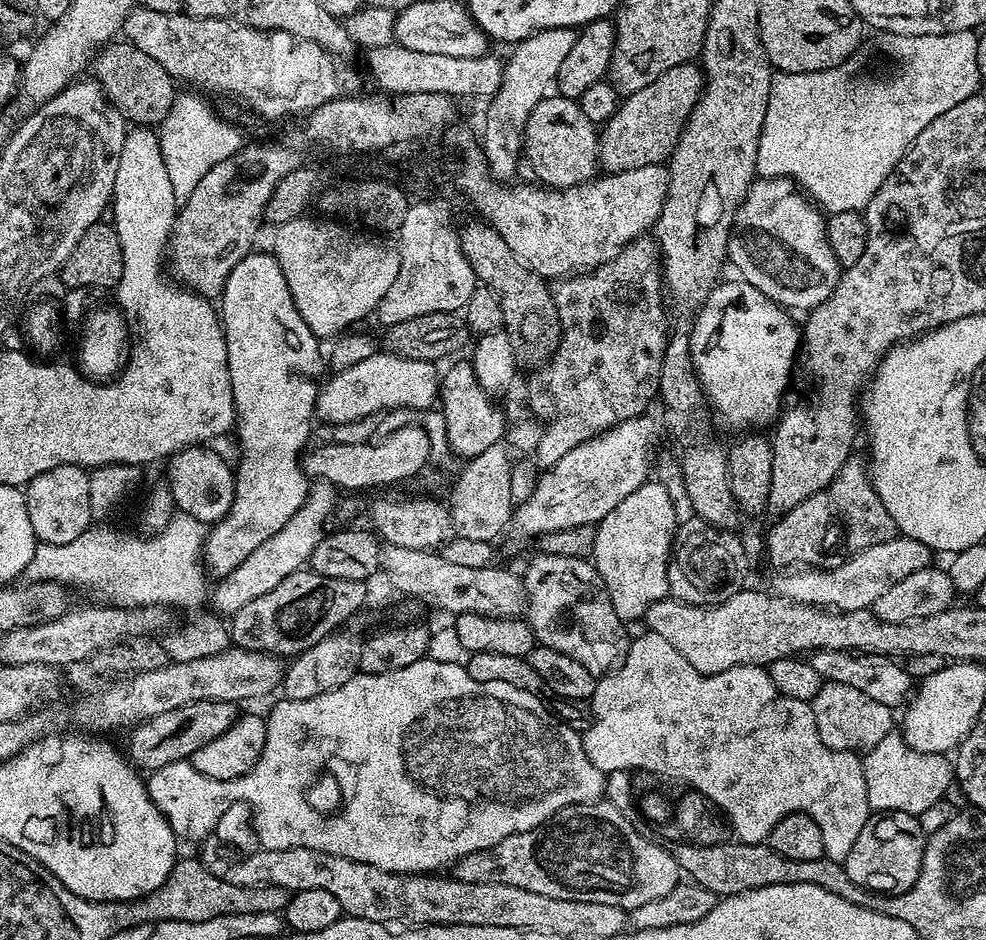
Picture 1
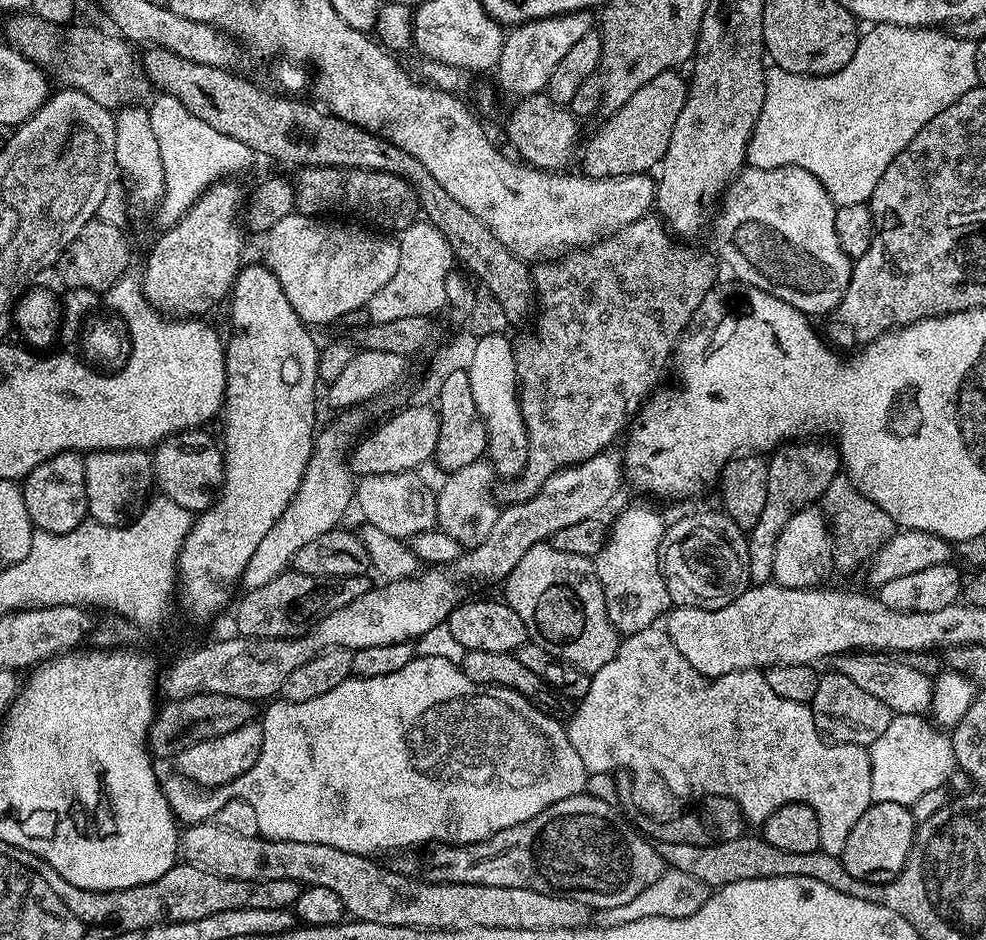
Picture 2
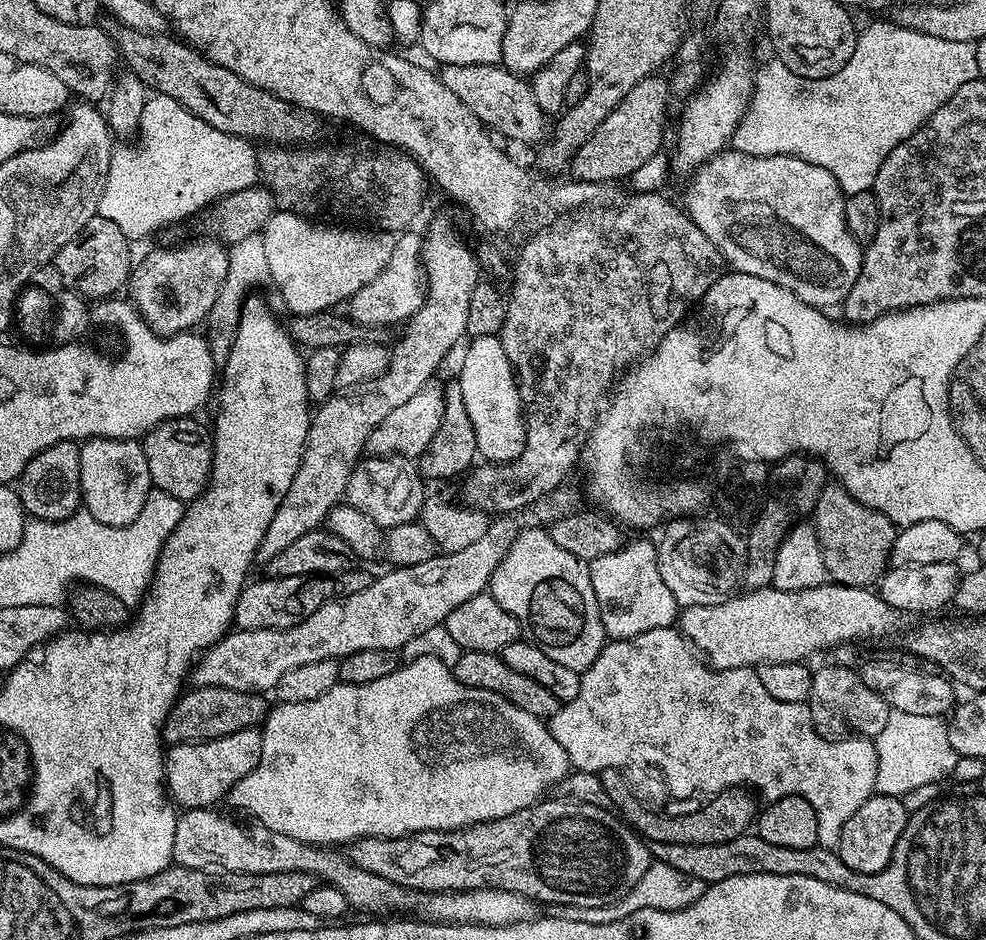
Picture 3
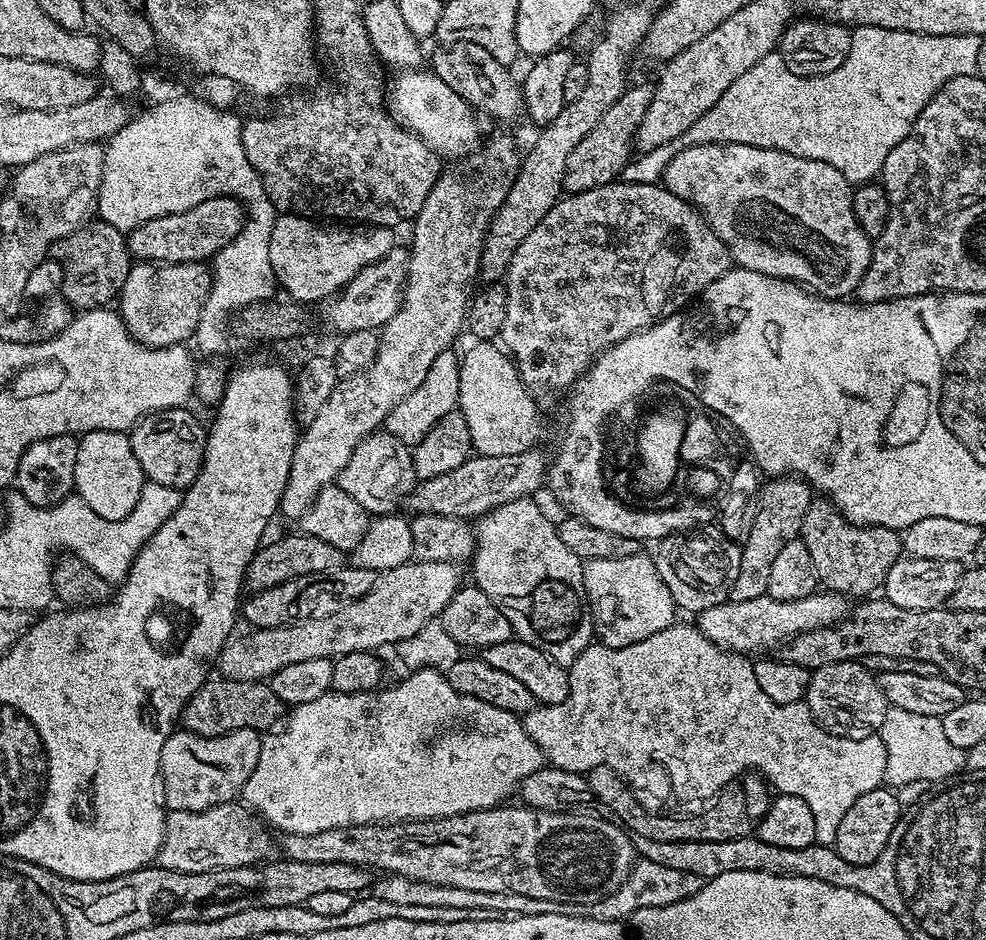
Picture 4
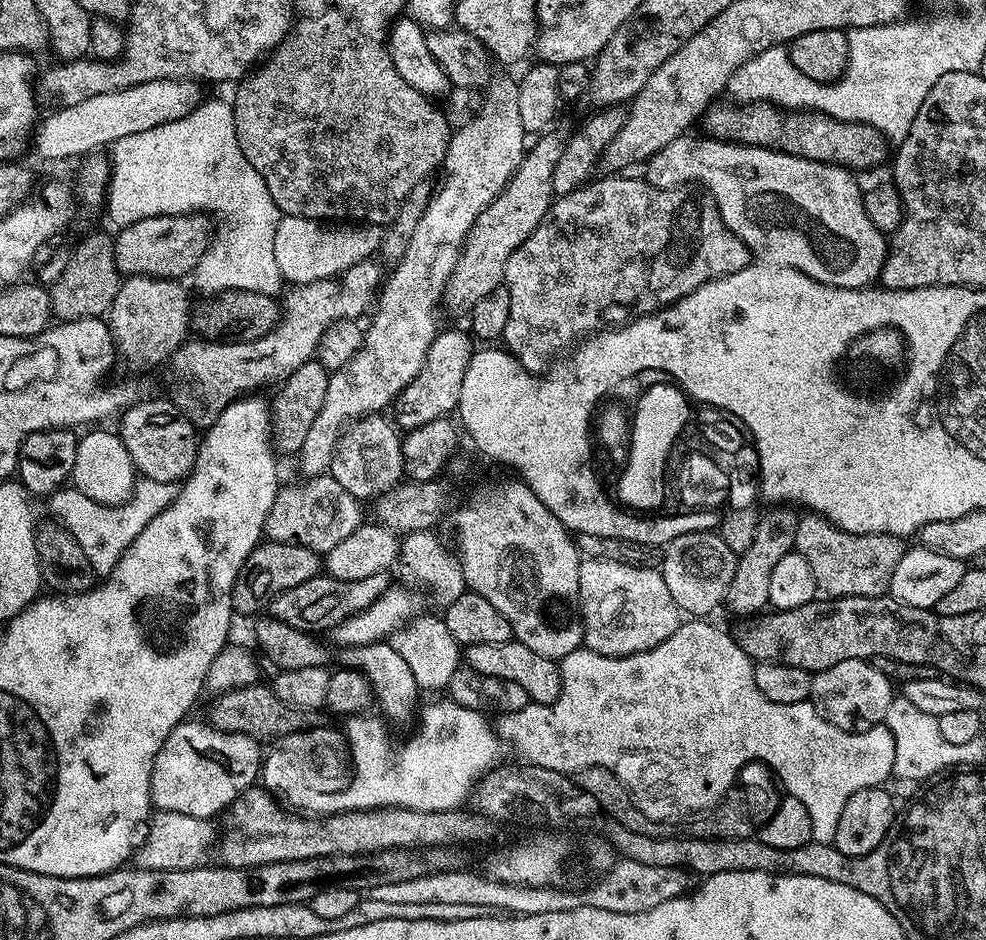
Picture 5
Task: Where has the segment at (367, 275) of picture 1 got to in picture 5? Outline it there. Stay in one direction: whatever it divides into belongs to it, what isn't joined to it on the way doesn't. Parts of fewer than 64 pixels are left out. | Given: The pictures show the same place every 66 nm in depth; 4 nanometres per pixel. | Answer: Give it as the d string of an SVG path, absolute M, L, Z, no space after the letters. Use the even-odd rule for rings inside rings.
M281 215L274 230L274 262L278 262L281 277L292 286L331 280L350 270L350 266L375 257L384 233L385 229L379 224L340 222L329 226L319 220Z

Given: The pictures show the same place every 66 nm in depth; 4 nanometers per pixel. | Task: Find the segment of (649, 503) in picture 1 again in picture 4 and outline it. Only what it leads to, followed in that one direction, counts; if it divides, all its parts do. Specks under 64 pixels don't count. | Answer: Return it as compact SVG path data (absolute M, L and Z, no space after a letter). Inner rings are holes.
M641 554L613 560L589 560L584 564L588 609L592 611L594 636L611 648L630 646L666 630L677 619L678 609L651 555Z

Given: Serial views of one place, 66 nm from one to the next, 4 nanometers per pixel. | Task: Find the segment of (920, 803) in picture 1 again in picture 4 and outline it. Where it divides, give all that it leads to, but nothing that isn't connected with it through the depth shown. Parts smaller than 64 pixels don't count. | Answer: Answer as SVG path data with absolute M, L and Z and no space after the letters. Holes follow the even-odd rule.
M889 707L886 718L878 730L878 735L886 746L885 781L893 789L906 786L906 782L944 782L966 768L965 749L954 746L950 738L946 738L946 730L942 730L942 722L938 716L926 714L910 714L910 710L898 710ZM908 756L912 765L908 768Z

